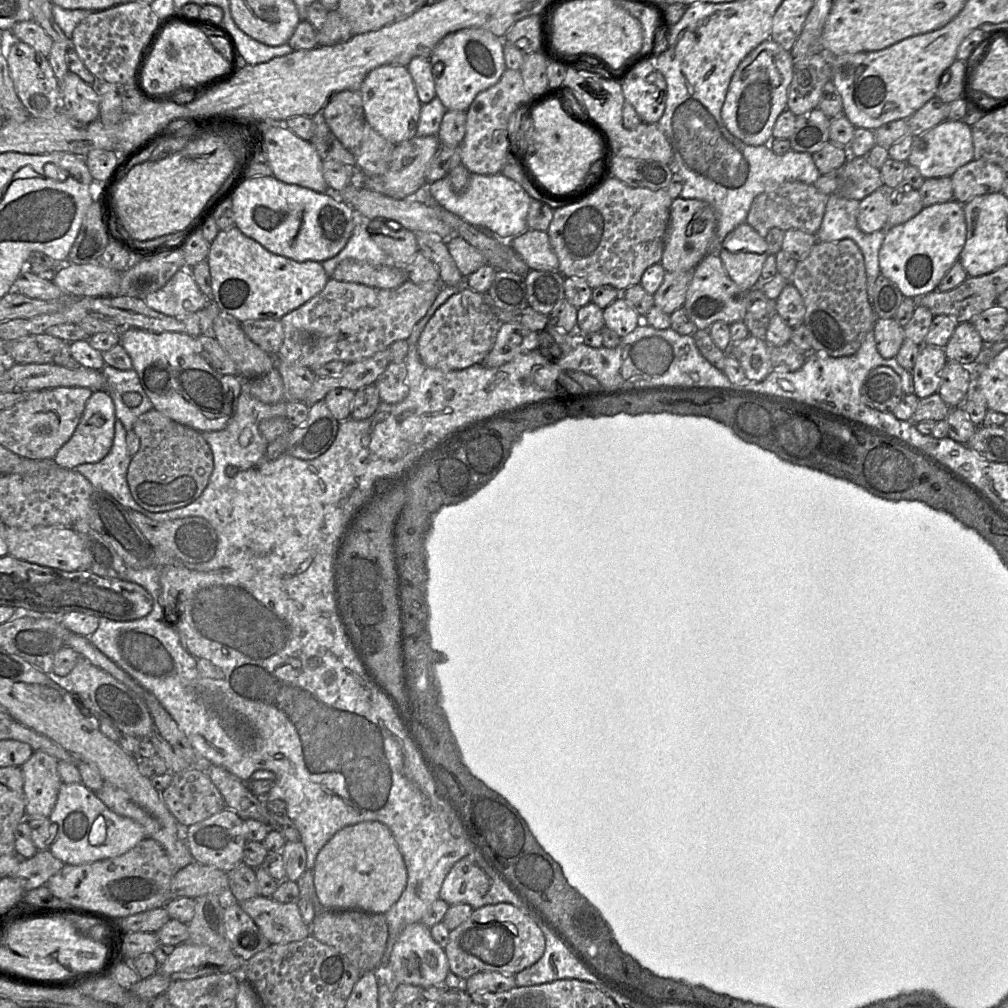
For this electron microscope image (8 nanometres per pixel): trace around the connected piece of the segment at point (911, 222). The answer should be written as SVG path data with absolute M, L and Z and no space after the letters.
M953 199L924 207L905 223L888 227L879 251L881 274L895 283L904 297L919 299L937 290L942 278L958 261L966 233L963 204Z

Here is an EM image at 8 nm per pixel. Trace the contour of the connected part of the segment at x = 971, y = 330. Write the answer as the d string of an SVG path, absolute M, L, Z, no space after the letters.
M971 322L958 323L944 348L948 361L971 367L986 344Z

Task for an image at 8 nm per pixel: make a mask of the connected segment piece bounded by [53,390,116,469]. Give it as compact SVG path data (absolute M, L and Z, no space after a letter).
M104 390L93 391L87 400L80 421L71 438L58 450L54 462L65 469L75 469L84 463L101 461L110 451L116 421L115 407L112 399Z

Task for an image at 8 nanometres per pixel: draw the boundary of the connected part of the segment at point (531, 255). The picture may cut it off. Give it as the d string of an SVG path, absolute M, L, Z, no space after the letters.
M527 229L507 241L530 270L559 272L559 261L546 231Z

